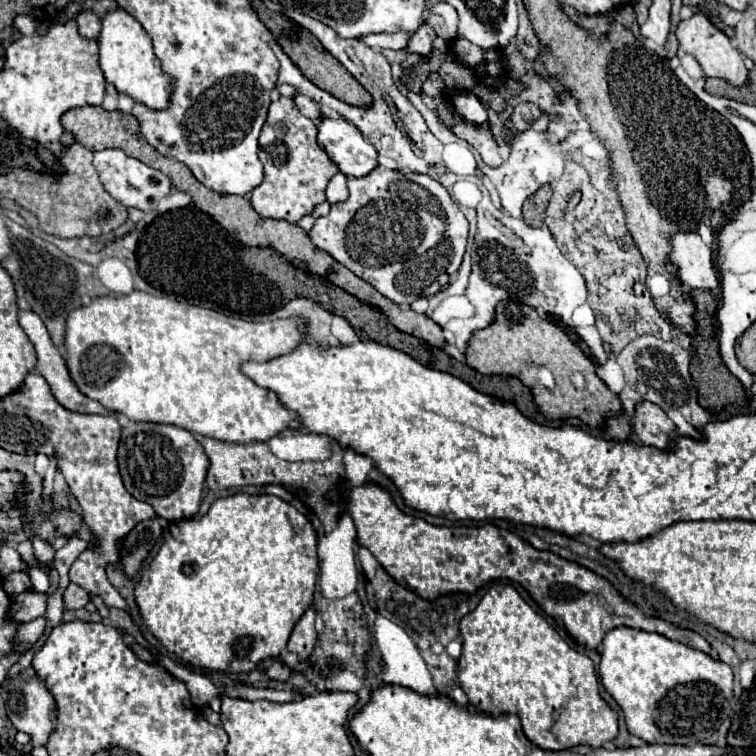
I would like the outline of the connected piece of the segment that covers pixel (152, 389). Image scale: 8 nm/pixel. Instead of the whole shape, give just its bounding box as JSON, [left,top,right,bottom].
[65,290,305,444]

